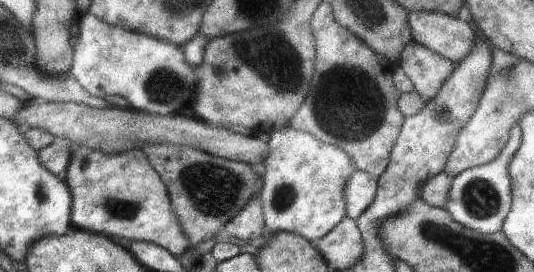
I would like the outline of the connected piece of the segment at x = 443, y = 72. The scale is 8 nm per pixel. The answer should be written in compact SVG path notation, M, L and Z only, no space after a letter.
M409 42L397 62L413 82L414 91L425 100L435 98L443 83L453 74L455 65L419 43Z

